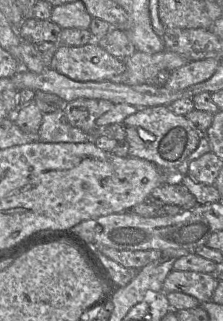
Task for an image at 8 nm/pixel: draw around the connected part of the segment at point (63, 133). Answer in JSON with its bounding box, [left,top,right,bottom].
[38,109,92,143]

